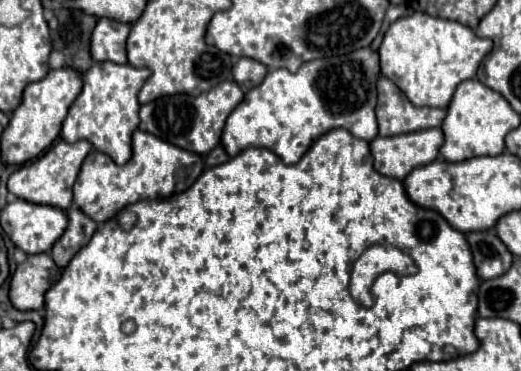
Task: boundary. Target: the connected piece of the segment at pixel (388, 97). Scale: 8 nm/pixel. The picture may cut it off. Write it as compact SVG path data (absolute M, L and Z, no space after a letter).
M379 74L375 114L379 124L379 136L395 136L425 128L437 128L441 126L447 112L443 108L413 106L391 80Z

